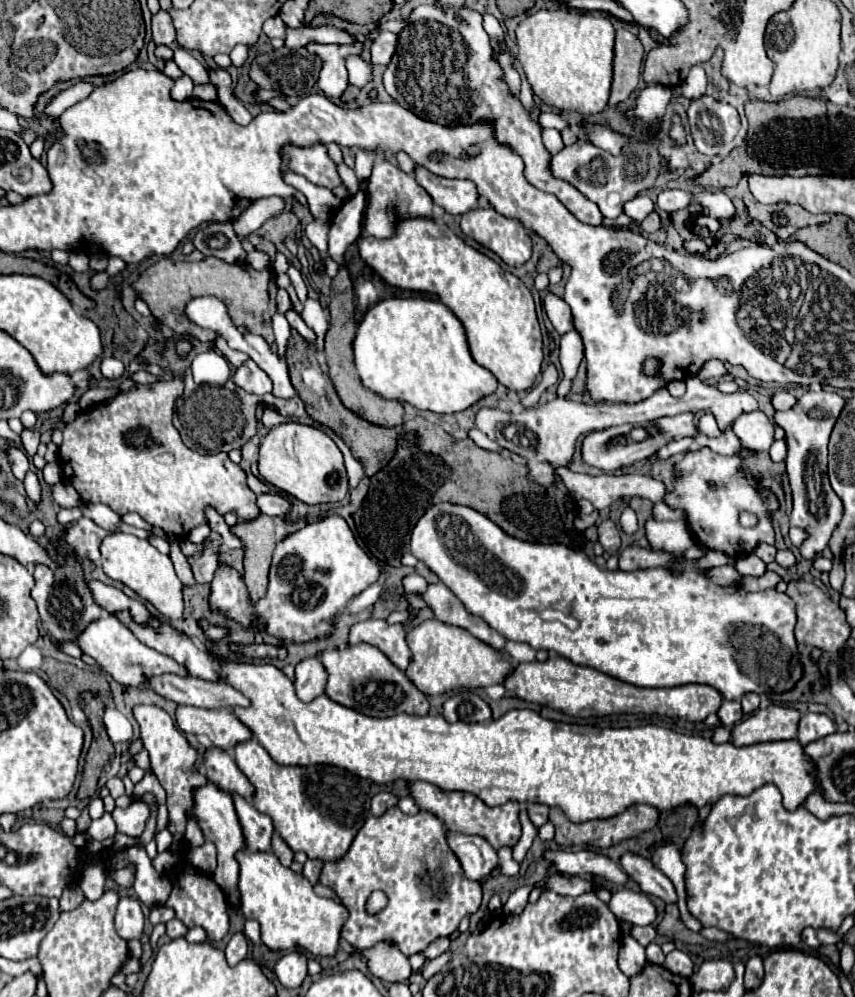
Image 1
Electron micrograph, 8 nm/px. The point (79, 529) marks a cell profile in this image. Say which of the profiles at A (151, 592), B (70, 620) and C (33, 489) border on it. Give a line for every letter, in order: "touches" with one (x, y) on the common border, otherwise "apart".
A: touches (100, 546)
B: touches (68, 548)
C: apart

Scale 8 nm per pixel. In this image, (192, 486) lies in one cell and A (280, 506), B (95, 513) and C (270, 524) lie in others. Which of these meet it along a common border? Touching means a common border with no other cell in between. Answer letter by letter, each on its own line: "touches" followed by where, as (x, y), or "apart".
A: touches (257, 505)
B: touches (107, 506)
C: touches (249, 520)

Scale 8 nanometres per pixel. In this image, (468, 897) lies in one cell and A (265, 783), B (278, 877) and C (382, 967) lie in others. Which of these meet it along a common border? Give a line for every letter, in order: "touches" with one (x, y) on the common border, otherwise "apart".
A: touches (350, 844)
B: touches (346, 920)
C: touches (389, 942)

